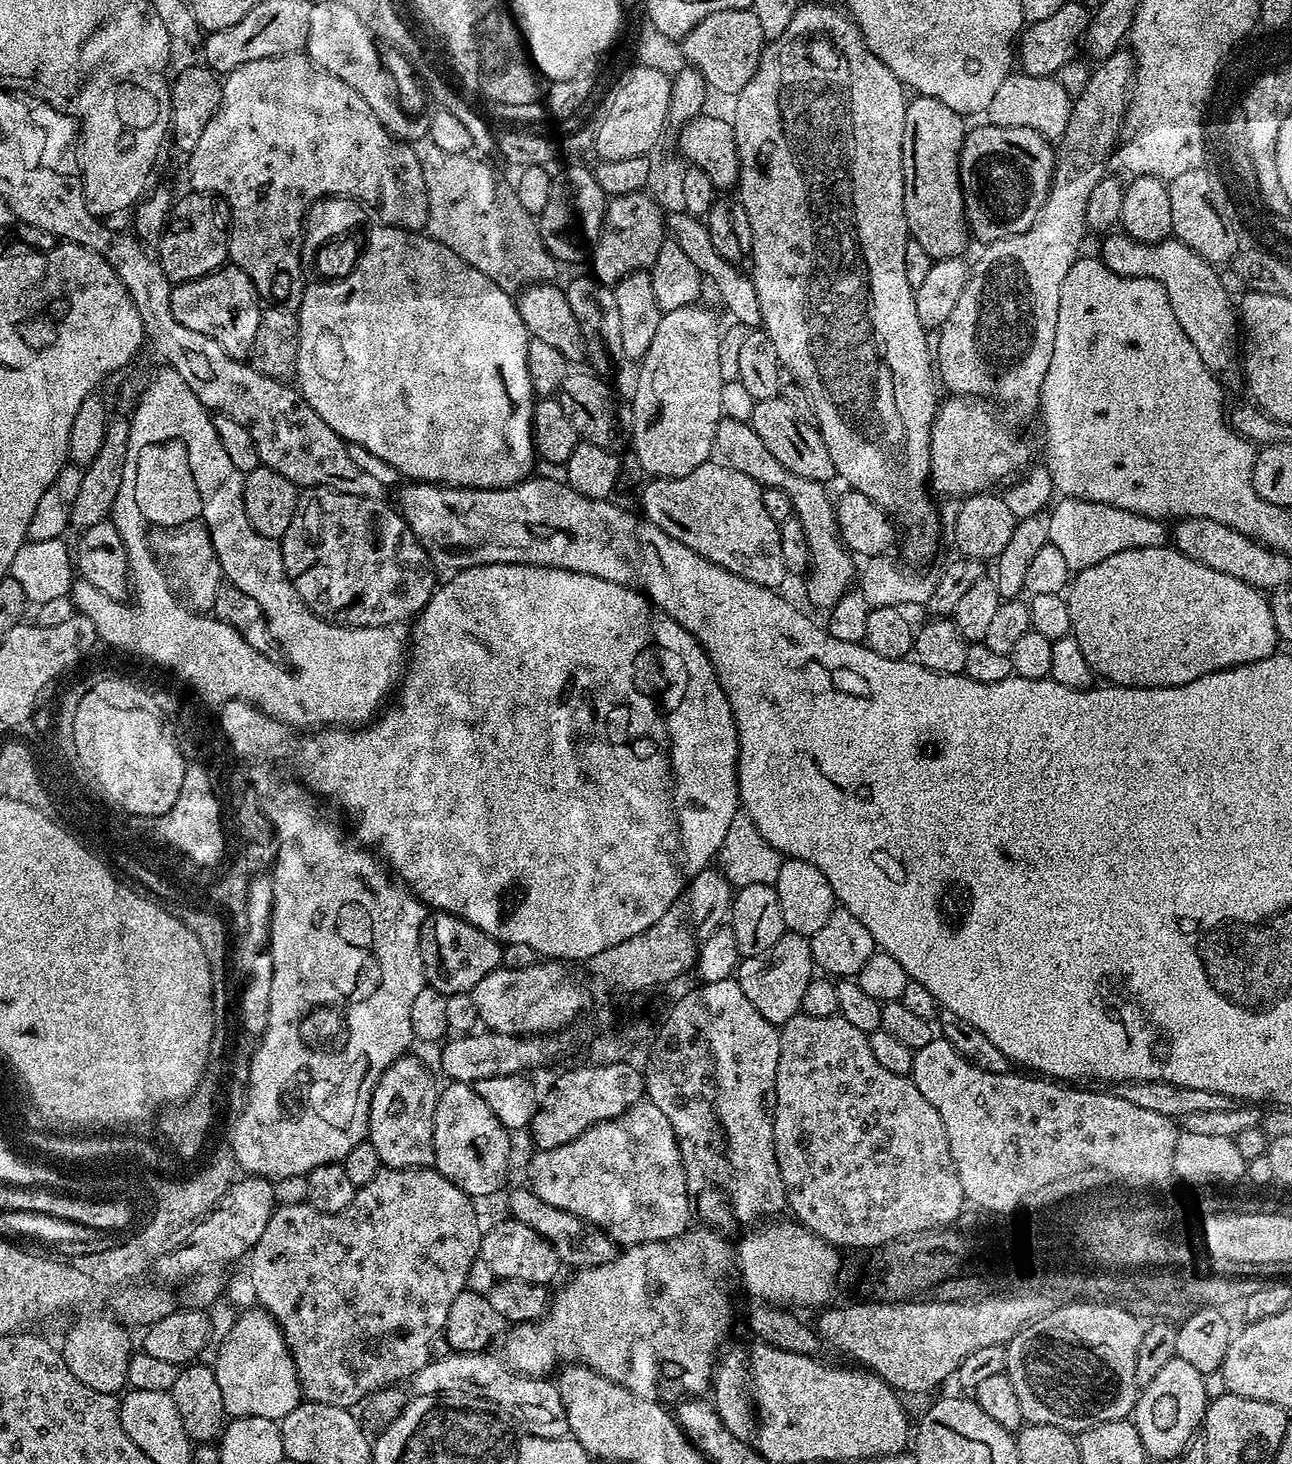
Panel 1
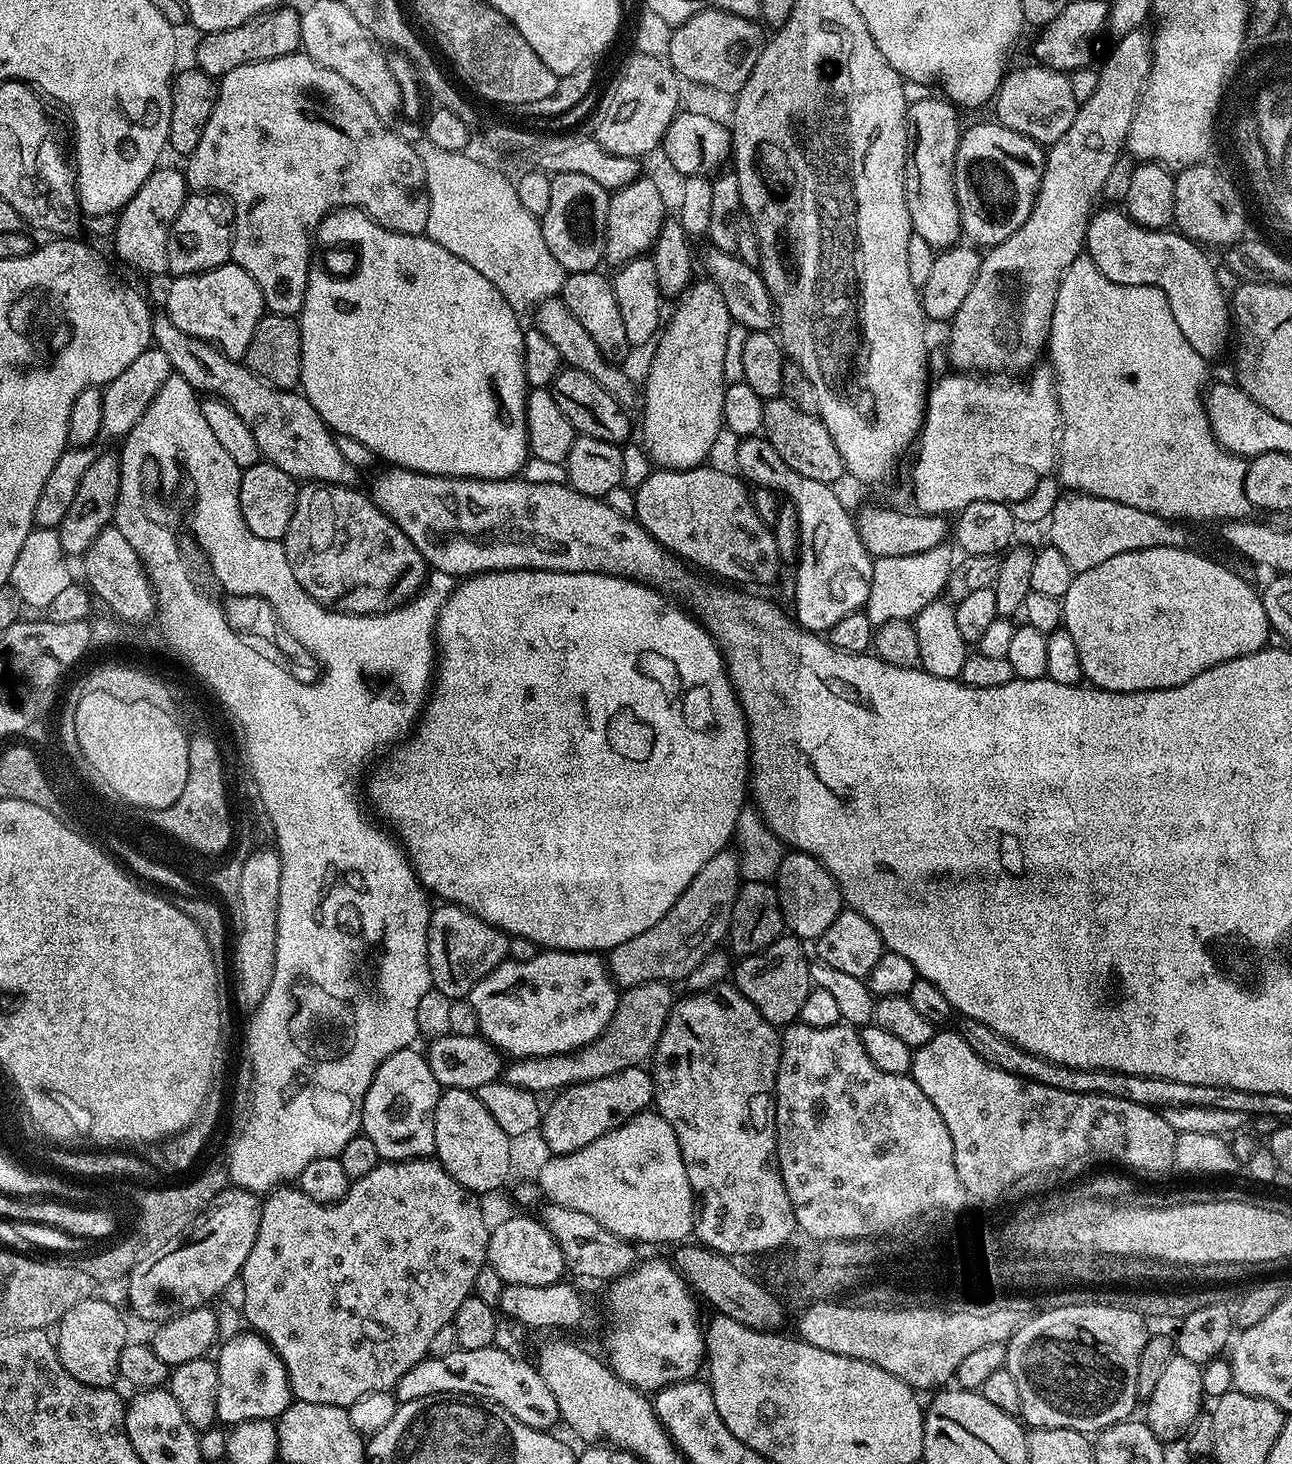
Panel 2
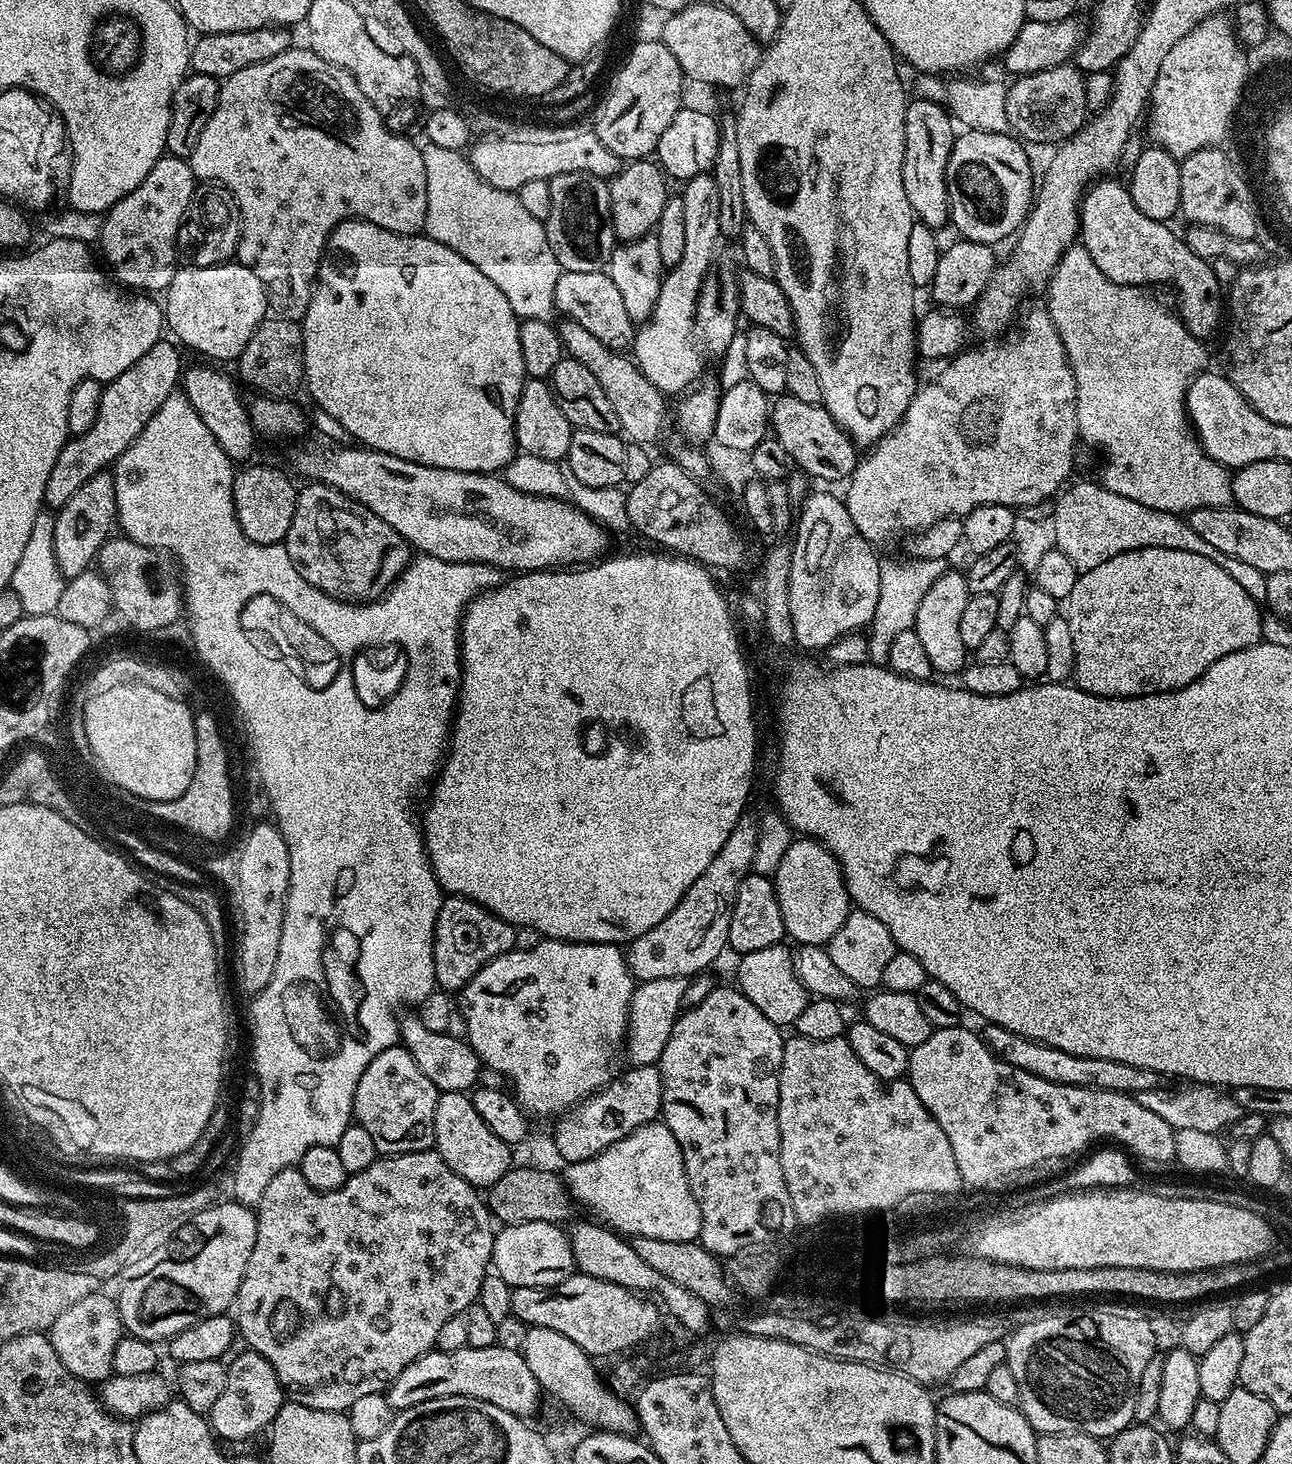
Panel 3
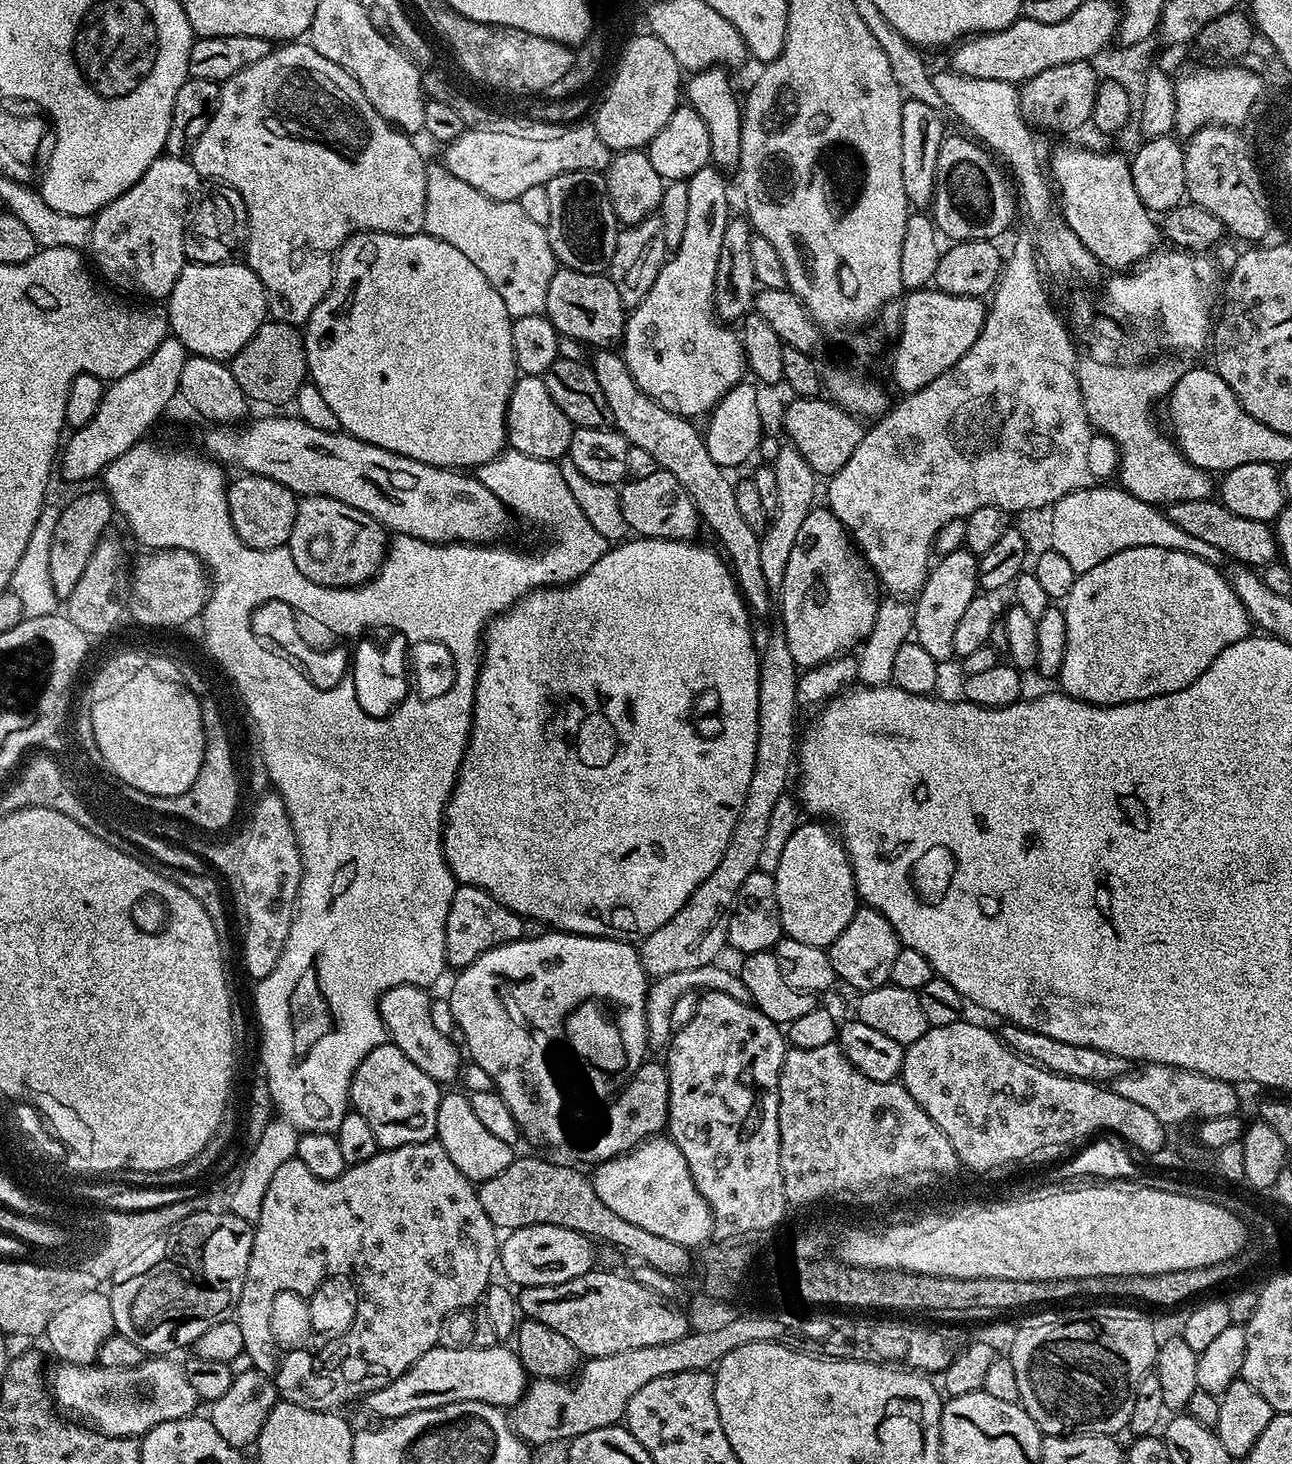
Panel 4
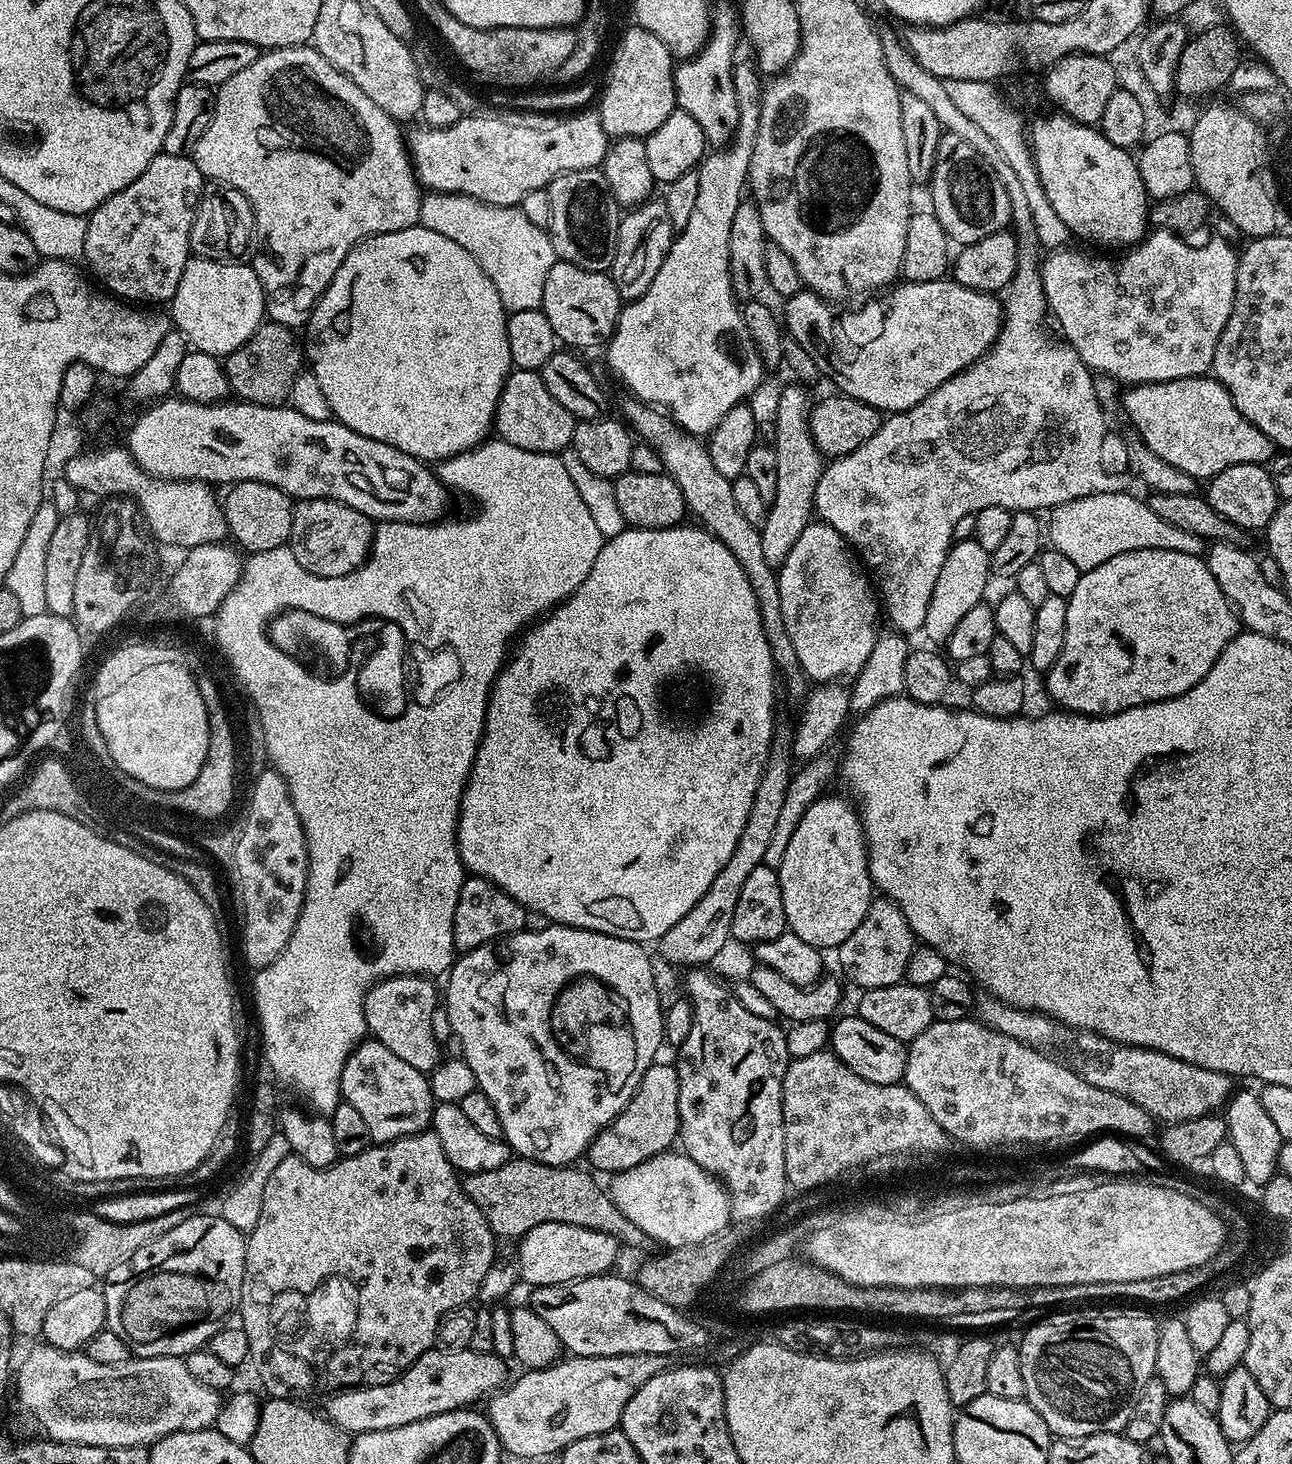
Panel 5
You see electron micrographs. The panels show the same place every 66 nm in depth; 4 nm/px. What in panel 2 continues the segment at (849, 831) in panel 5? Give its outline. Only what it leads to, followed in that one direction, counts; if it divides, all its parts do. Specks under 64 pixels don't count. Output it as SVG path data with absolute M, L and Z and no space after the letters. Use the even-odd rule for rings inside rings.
M792 850L785 855L778 877L778 891L787 931L804 942L815 942L826 926L838 918L842 907L836 879L825 870L820 860L805 852Z

